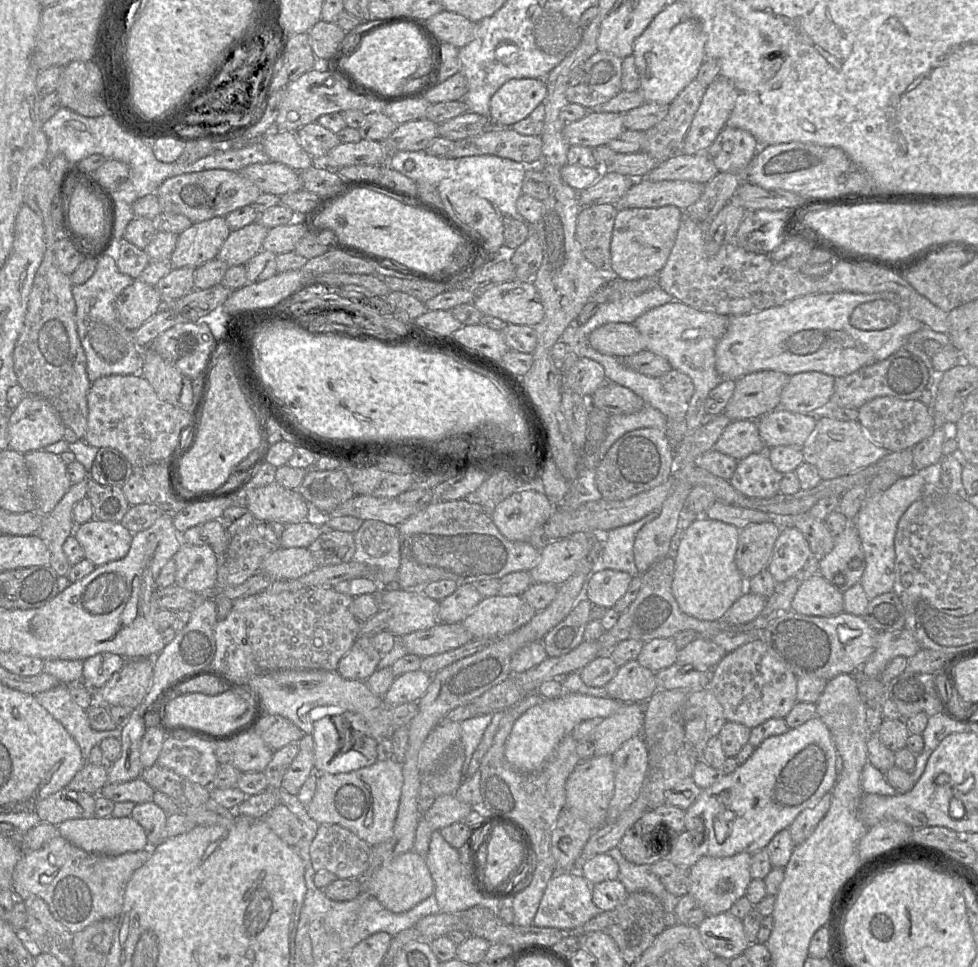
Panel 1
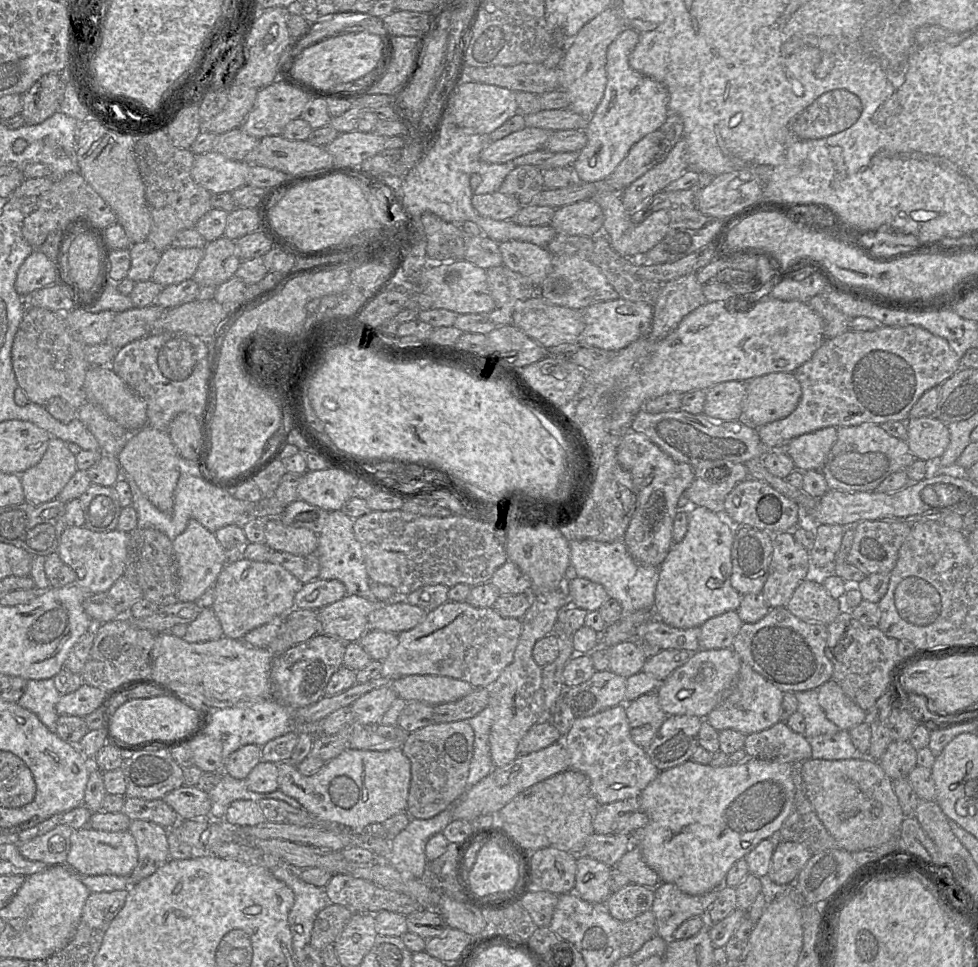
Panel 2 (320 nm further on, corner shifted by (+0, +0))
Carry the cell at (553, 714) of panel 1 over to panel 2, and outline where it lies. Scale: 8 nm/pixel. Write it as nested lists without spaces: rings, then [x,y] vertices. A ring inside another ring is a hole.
[[[731,648],[697,650],[683,666],[659,684],[656,694],[661,709],[667,716],[687,715],[705,719],[733,688],[741,663]]]

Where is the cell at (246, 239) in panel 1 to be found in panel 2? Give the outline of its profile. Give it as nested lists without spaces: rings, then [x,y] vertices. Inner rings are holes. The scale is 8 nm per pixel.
[[[223,235],[207,243],[192,279],[201,287],[219,286],[235,276],[241,262],[236,242]]]

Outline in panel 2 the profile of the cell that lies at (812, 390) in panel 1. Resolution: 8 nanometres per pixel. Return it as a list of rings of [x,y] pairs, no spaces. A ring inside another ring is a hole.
[[[774,372],[746,381],[742,404],[743,422],[755,429],[790,415],[802,395],[801,385],[791,372]]]

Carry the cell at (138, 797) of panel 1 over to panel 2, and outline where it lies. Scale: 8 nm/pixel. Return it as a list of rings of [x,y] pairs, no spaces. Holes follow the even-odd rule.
[[[126,797],[122,812],[131,820],[154,822],[166,829],[171,829],[180,820],[177,813],[162,799]]]

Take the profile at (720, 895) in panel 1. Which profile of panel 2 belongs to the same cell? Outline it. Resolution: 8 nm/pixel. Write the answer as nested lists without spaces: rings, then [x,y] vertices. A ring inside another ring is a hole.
[[[660,883],[654,888],[654,913],[657,935],[669,942],[673,940],[676,929],[693,917],[706,917],[706,913],[715,901],[718,889],[702,895],[689,895],[682,892],[675,884]]]

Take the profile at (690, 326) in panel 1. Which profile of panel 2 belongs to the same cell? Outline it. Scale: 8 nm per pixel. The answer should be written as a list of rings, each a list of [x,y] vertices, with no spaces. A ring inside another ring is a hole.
[[[617,300],[598,302],[584,308],[581,313],[584,330],[580,341],[606,351],[619,351],[631,343],[646,336],[653,319],[654,306],[645,302]]]

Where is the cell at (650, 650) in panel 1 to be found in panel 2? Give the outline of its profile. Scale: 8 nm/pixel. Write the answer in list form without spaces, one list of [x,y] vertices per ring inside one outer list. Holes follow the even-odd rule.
[[[622,642],[610,649],[608,670],[628,678],[642,671],[646,657],[637,642]]]

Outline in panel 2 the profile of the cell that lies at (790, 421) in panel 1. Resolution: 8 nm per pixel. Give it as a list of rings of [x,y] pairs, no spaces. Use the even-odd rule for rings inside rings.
[[[826,427],[794,438],[785,448],[795,470],[821,470],[837,440],[837,428]]]

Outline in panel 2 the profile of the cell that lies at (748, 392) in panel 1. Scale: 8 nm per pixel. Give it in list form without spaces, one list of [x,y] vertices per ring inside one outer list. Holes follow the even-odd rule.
[[[726,381],[706,390],[703,414],[714,421],[739,420],[746,395],[746,382]]]

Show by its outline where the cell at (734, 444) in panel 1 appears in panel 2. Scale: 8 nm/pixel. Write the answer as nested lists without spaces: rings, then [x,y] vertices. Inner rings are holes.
[[[880,326],[873,331],[849,329],[836,337],[825,339],[812,357],[792,372],[802,390],[797,407],[787,417],[760,426],[757,432],[768,450],[785,450],[794,438],[826,427],[906,422],[919,398],[926,391],[951,378],[960,368],[960,359],[947,340],[921,327]]]

